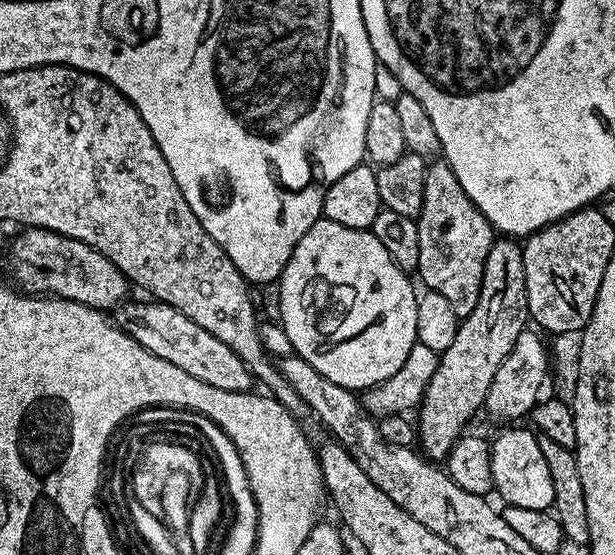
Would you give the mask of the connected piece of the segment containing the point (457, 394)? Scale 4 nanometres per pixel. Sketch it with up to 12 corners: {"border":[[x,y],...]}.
{"border":[[494,238],[479,302],[419,404],[444,460],[530,322],[522,244]]}

